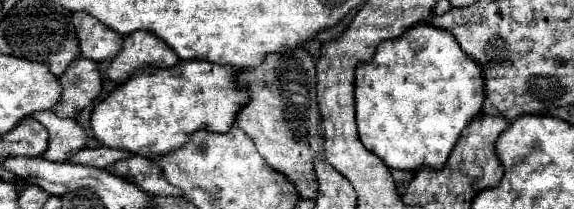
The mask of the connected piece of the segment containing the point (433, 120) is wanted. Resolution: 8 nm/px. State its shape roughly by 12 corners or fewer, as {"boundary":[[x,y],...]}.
{"boundary":[[428,22],[356,66],[360,142],[442,168],[484,78]]}

